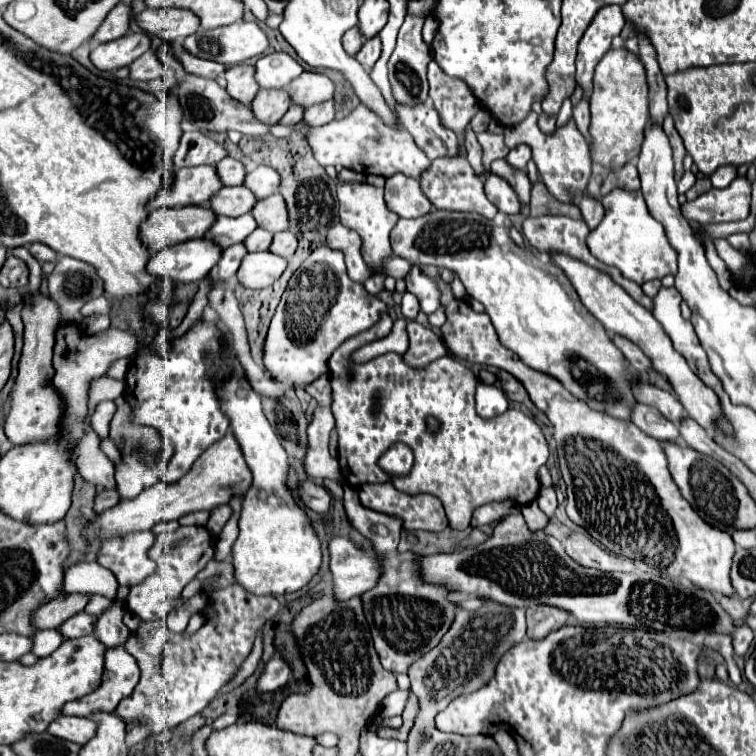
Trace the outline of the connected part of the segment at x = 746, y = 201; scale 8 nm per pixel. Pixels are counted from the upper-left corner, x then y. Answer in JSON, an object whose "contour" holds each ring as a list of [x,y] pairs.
{"contour":[[[737,177],[725,189],[711,189],[699,195],[695,201],[681,205],[683,215],[689,221],[709,223],[729,223],[749,217],[751,205],[751,183],[747,177]]]}

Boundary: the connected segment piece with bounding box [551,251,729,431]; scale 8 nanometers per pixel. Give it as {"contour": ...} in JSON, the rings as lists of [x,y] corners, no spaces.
{"contour":[[[553,251],[551,257],[553,257],[553,263],[559,265],[565,271],[565,275],[569,277],[569,281],[573,283],[573,287],[575,287],[577,295],[581,297],[581,303],[587,307],[587,311],[593,317],[597,317],[609,333],[617,333],[621,337],[627,337],[635,345],[639,345],[641,351],[653,361],[655,369],[659,373],[663,373],[671,381],[681,405],[685,407],[685,411],[687,411],[687,415],[691,419],[701,423],[701,427],[705,427],[707,431],[711,431],[713,429],[713,421],[719,419],[719,427],[729,431],[729,425],[721,419],[721,407],[719,407],[717,395],[709,387],[705,387],[701,383],[701,379],[697,379],[697,375],[689,369],[687,361],[683,359],[683,355],[679,355],[673,349],[673,345],[669,343],[669,337],[665,335],[665,331],[661,331],[661,325],[657,323],[657,319],[653,319],[651,311],[647,311],[645,307],[635,303],[629,297],[629,293],[611,279],[609,273],[599,271],[595,267],[589,267],[587,263],[579,263],[577,259],[573,259],[573,257],[565,255],[565,253]]]}

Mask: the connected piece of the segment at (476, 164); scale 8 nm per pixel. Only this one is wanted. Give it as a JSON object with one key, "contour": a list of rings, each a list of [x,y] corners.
{"contour":[[[471,129],[465,133],[465,147],[467,147],[467,159],[469,159],[471,167],[475,169],[475,173],[477,173],[481,179],[485,179],[489,173],[485,171],[483,161],[481,161],[483,151],[481,151],[481,145],[479,145],[479,141],[477,141],[477,137],[475,137],[475,133],[473,133]]]}

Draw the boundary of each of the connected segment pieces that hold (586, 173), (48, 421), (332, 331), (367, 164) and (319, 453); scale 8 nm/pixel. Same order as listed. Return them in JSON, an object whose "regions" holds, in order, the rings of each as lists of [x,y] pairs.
{"regions":[[[[529,115],[529,119],[525,119],[523,123],[519,123],[517,127],[511,127],[511,129],[505,129],[505,145],[509,149],[513,149],[515,145],[529,145],[531,151],[533,151],[533,161],[541,173],[541,179],[545,183],[545,187],[549,189],[549,193],[561,201],[561,203],[577,203],[577,199],[583,197],[585,189],[587,189],[587,183],[589,183],[589,177],[591,177],[591,167],[593,167],[593,161],[591,161],[591,149],[589,149],[589,143],[585,141],[585,137],[577,131],[573,119],[557,129],[553,135],[545,135],[541,133],[539,125],[537,125],[537,119],[535,115]]],[[[37,291],[25,295],[21,317],[25,323],[25,345],[19,361],[19,377],[11,393],[11,411],[5,421],[5,435],[13,445],[55,439],[57,423],[61,419],[61,399],[57,397],[53,387],[49,387],[49,379],[53,377],[53,333],[61,323],[61,309],[57,307],[57,303],[53,303],[53,299]]],[[[317,247],[289,279],[271,319],[263,345],[265,371],[273,381],[281,381],[289,389],[305,389],[327,373],[329,355],[345,339],[371,329],[383,313],[387,313],[387,305],[347,277],[343,253]]],[[[363,103],[343,119],[335,119],[333,123],[327,123],[323,127],[313,127],[307,135],[307,143],[315,159],[323,167],[327,165],[347,167],[367,175],[371,173],[371,175],[389,177],[395,173],[405,173],[407,177],[419,179],[419,173],[425,171],[425,167],[429,167],[431,163],[399,119],[397,119],[397,127],[389,127],[375,111],[371,111]]],[[[315,409],[315,417],[309,423],[309,449],[307,449],[307,475],[317,479],[339,479],[341,469],[338,459],[329,453],[329,435],[333,431],[331,409]]]]}

